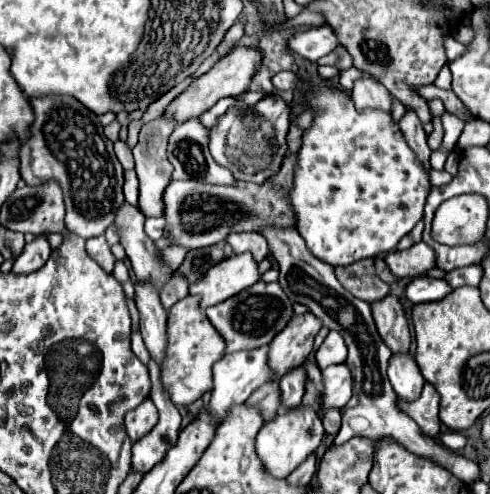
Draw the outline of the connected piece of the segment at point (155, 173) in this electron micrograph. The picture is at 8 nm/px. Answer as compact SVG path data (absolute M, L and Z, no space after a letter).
M159 116L153 122L145 124L139 132L139 142L133 148L135 154L135 172L139 178L139 210L143 216L163 216L163 192L171 182L171 164L167 160L167 136L175 128L175 118Z

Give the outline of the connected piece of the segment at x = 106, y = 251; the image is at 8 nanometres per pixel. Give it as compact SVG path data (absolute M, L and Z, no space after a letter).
M99 236L99 238L91 238L91 240L87 240L87 250L91 252L93 258L99 260L99 264L101 264L103 268L107 268L107 272L113 272L113 266L115 266L115 262L117 262L117 258L113 256L111 246L107 244L105 236Z

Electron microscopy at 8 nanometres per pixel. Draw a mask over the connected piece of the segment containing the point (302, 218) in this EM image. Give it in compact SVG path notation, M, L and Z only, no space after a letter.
M307 86L307 102L311 108L317 108L319 116L315 118L313 128L305 130L303 144L297 154L299 168L293 180L291 202L297 214L299 234L307 248L331 266L347 266L357 260L391 252L421 220L431 188L429 176L415 160L415 154L405 144L401 130L387 112L357 112L347 94L323 86Z

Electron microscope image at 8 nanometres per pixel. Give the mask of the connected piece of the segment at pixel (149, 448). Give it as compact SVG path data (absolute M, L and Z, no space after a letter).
M151 360L149 362L149 374L151 374L151 400L157 404L159 410L159 422L157 426L143 436L139 442L133 444L133 460L131 468L135 472L147 474L155 464L159 464L167 450L177 442L179 436L179 410L167 396L167 390L161 384L161 370Z

